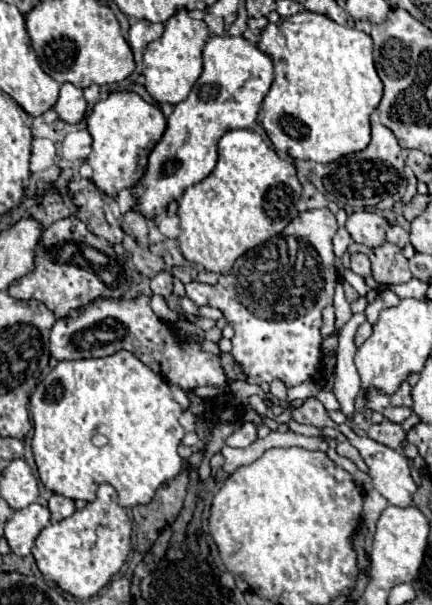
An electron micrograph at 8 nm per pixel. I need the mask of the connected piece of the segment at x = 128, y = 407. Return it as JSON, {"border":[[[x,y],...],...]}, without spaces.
{"border":[[[116,351],[102,359],[60,361],[36,387],[30,397],[30,417],[34,423],[32,451],[46,489],[72,501],[92,501],[100,483],[110,483],[122,507],[150,503],[156,489],[182,471],[178,445],[184,429],[178,423],[182,407],[174,401],[168,383],[148,369],[130,351]]]}

